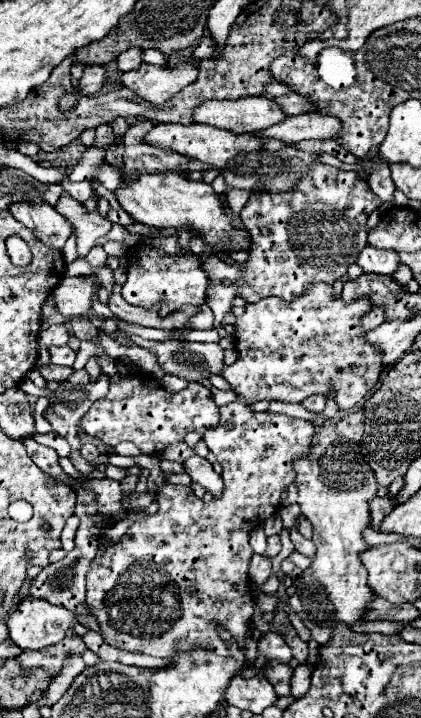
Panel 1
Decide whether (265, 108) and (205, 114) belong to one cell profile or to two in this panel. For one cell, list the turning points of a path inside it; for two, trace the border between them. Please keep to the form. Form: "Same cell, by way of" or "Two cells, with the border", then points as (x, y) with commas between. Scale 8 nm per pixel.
Same cell, by way of (235, 106)

